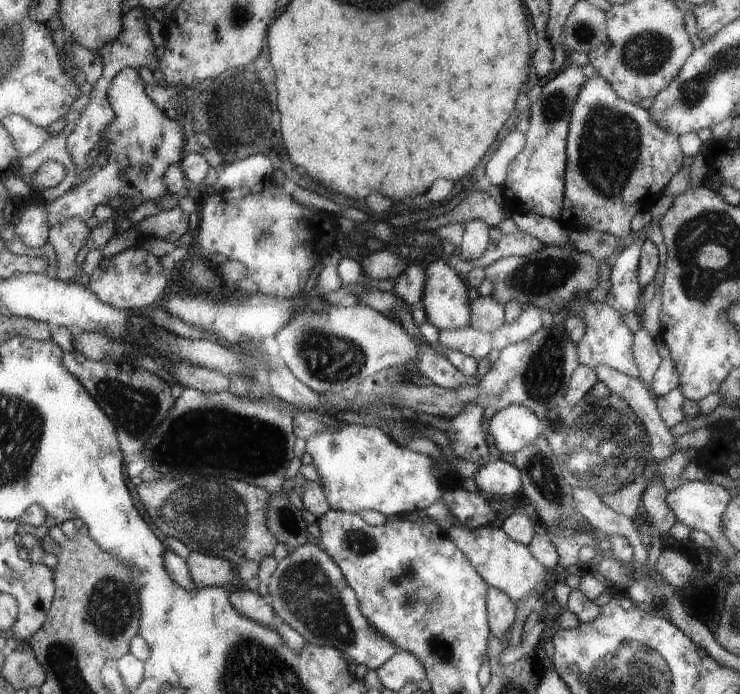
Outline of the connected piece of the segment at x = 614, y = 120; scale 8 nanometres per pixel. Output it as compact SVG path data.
M597 76L588 78L579 87L571 105L565 140L564 191L561 218L559 216L557 220L568 231L592 228L611 234L617 240L627 238L631 218L651 206L683 164L684 155L679 148L677 135L657 127L647 109L619 98L608 82Z

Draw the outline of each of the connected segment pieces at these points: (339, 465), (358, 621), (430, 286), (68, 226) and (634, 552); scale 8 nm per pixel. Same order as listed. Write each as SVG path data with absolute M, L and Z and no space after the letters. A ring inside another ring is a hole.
M345 422L335 428L325 427L305 441L304 452L311 456L317 471L318 484L329 509L334 511L359 513L361 510L377 510L385 517L400 518L402 514L425 509L440 500L447 485L434 476L431 458L395 444L379 427L361 427Z
M315 541L303 543L278 560L266 586L274 614L301 634L305 643L336 648L348 664L364 664L368 670L382 665L397 650L390 640L369 626L339 567L323 549L317 548Z
M445 259L432 261L423 269L422 297L419 302L424 310L425 320L438 331L443 329L460 329L468 326L470 319L469 301L467 300L467 284L446 262Z
M67 219L49 228L49 242L57 258L57 279L73 281L80 274L75 258L86 246L90 234L87 222L81 219Z
M572 486L572 501L574 510L586 520L588 527L597 528L606 535L620 534L625 537L631 545L631 558L644 564L649 547L636 521L613 512L591 489Z

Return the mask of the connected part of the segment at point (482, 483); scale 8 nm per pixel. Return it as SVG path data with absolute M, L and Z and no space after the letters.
M494 458L477 465L477 472L471 480L479 491L493 500L517 495L520 485L520 472L513 463Z

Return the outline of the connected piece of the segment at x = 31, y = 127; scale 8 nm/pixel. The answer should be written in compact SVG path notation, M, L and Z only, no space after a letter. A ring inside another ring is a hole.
M9 115L2 120L2 123L10 132L20 158L33 154L50 137L45 128L33 124L28 118L21 115Z

